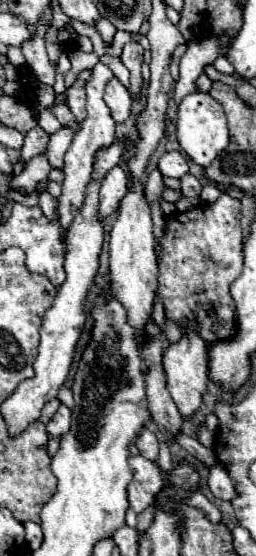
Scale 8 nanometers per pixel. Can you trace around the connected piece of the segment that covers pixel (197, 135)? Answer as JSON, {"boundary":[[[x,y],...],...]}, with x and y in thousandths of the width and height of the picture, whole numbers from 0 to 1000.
{"boundary":[[[742,167],[695,189],[695,214],[688,214],[688,246],[703,257],[711,275],[789,300],[813,300],[891,261],[891,228],[883,207],[859,185],[844,185],[813,167]]]}

